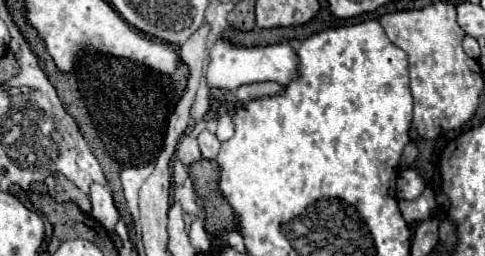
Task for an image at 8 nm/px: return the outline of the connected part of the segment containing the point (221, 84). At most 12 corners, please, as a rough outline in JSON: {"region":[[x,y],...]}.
{"region":[[287,43],[211,47],[207,83],[241,85],[299,79],[299,59]]}

